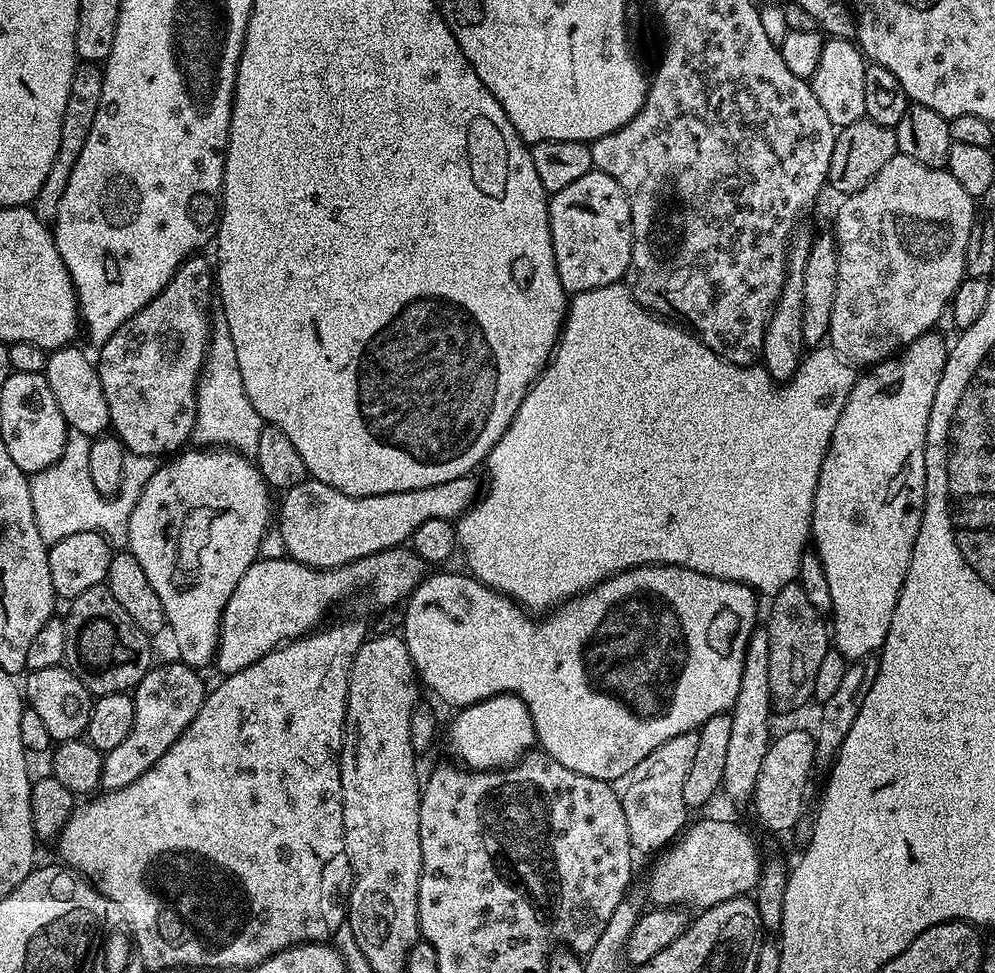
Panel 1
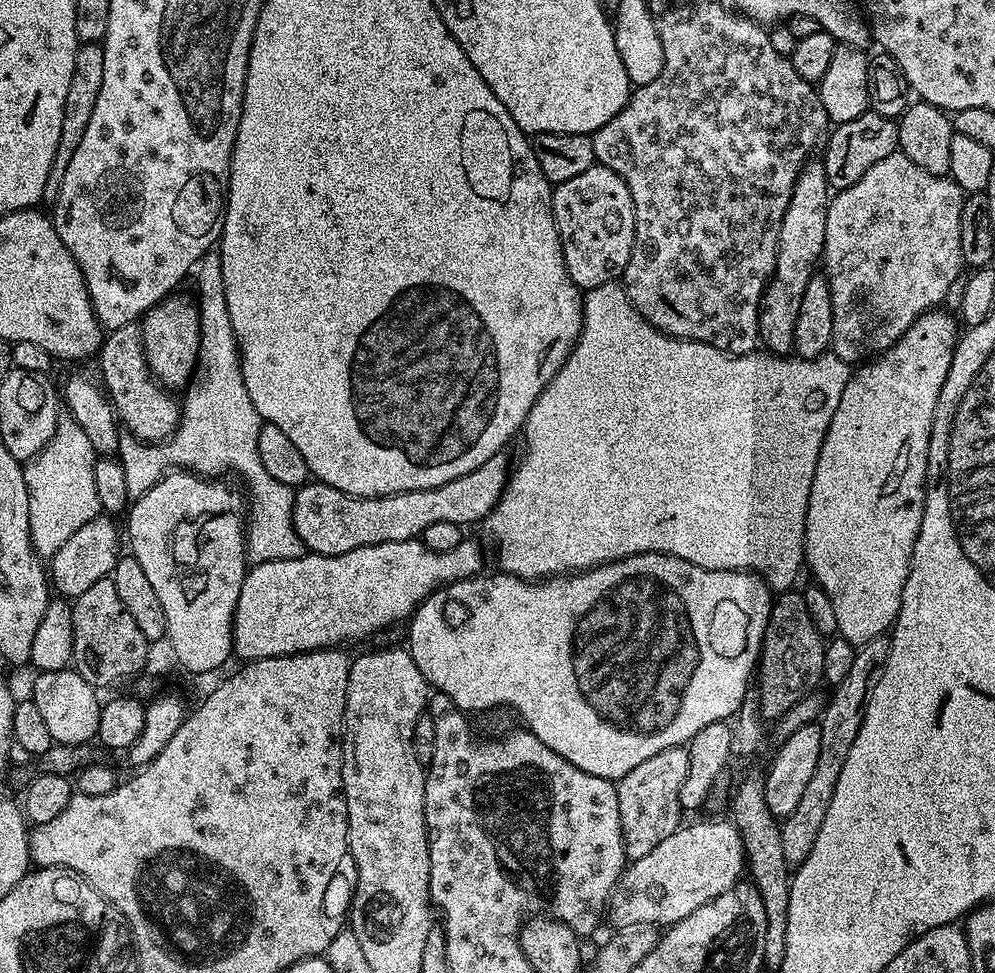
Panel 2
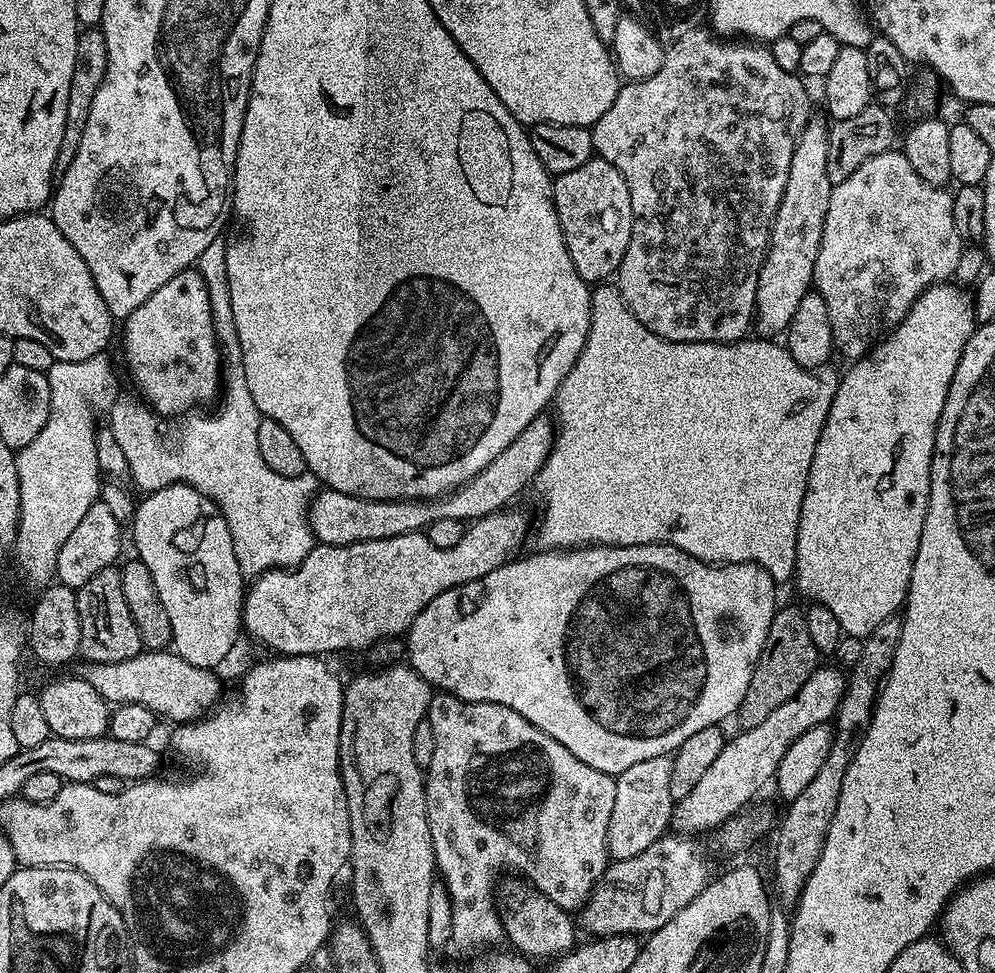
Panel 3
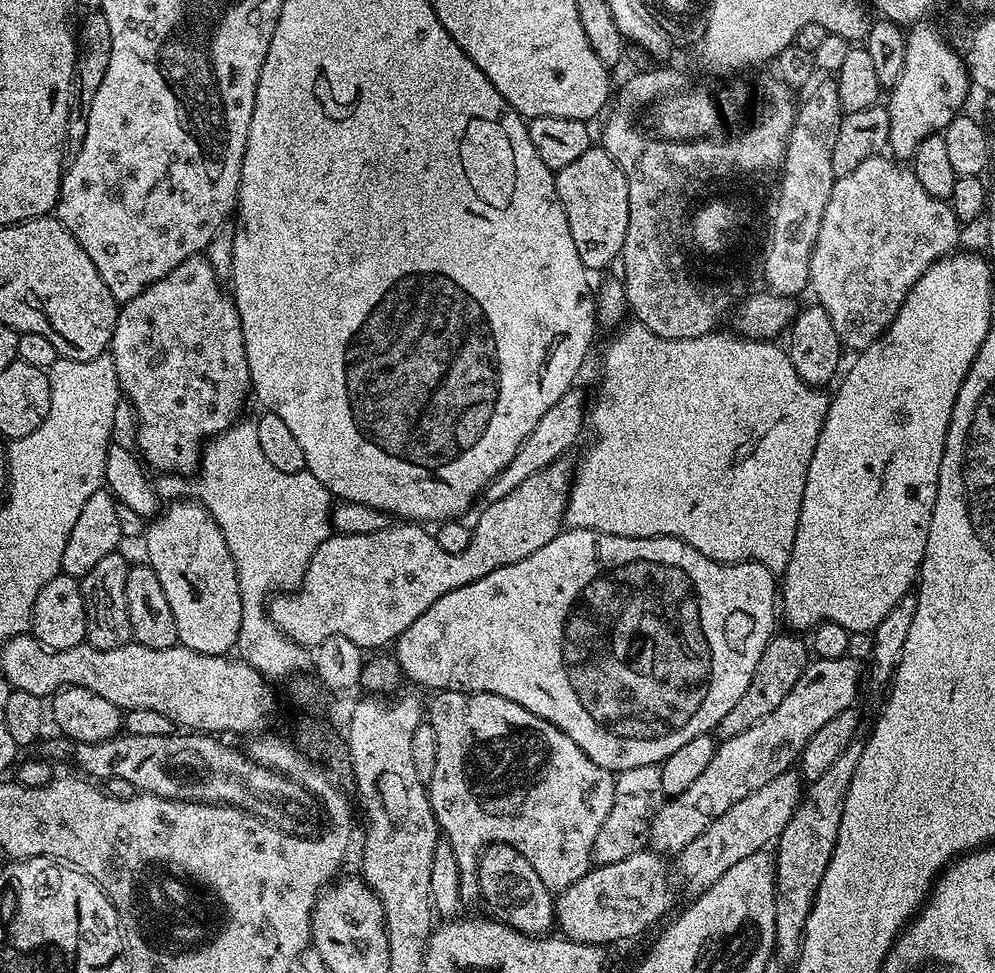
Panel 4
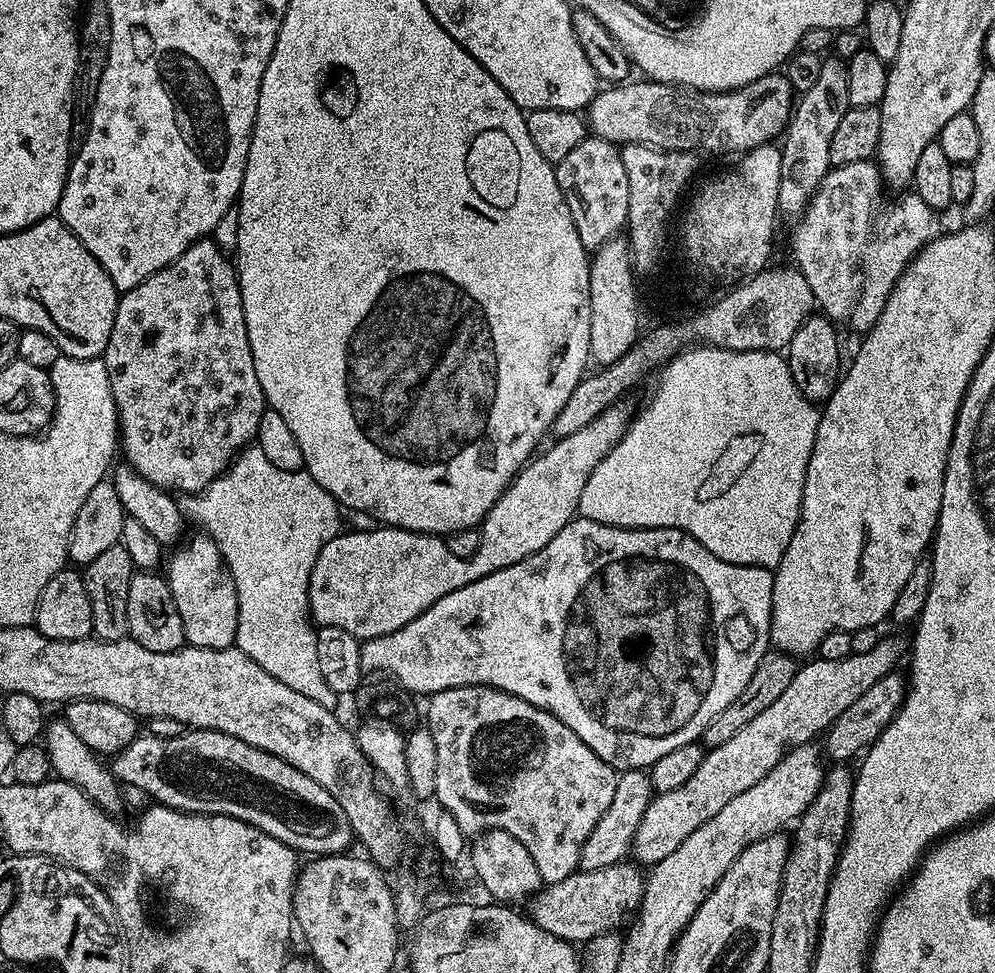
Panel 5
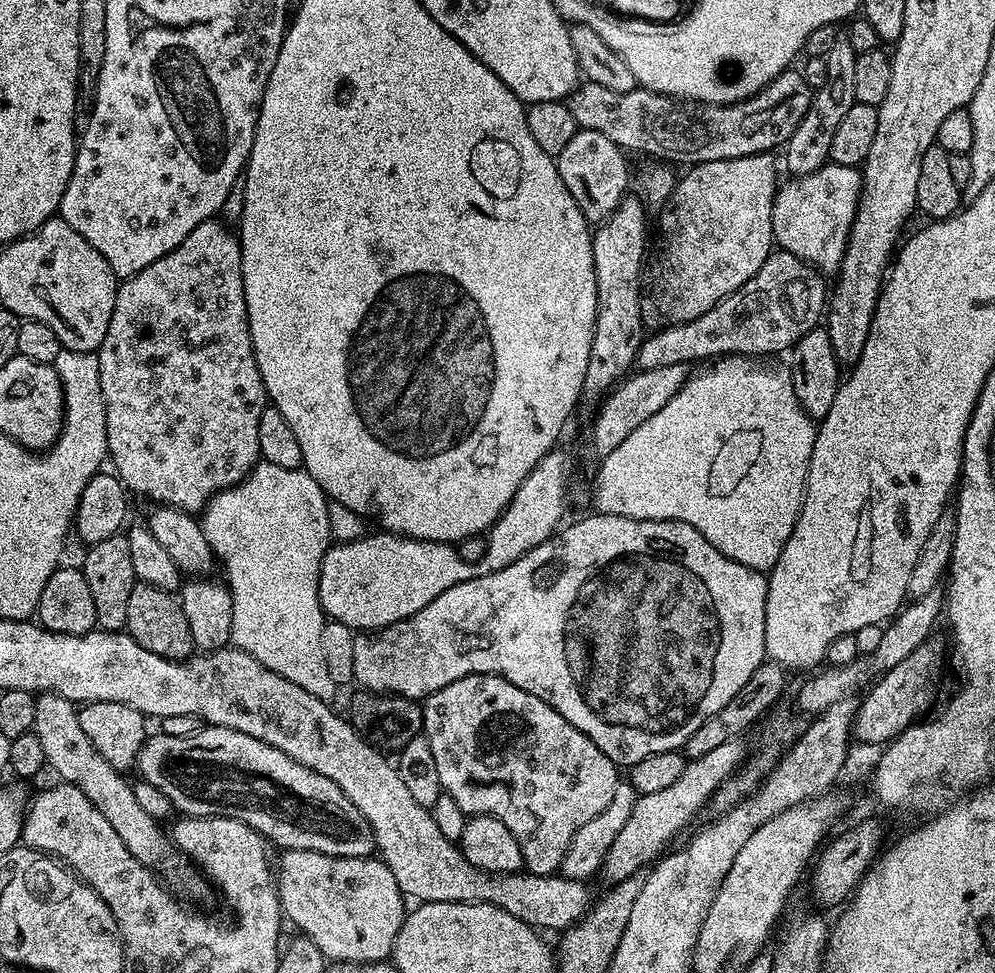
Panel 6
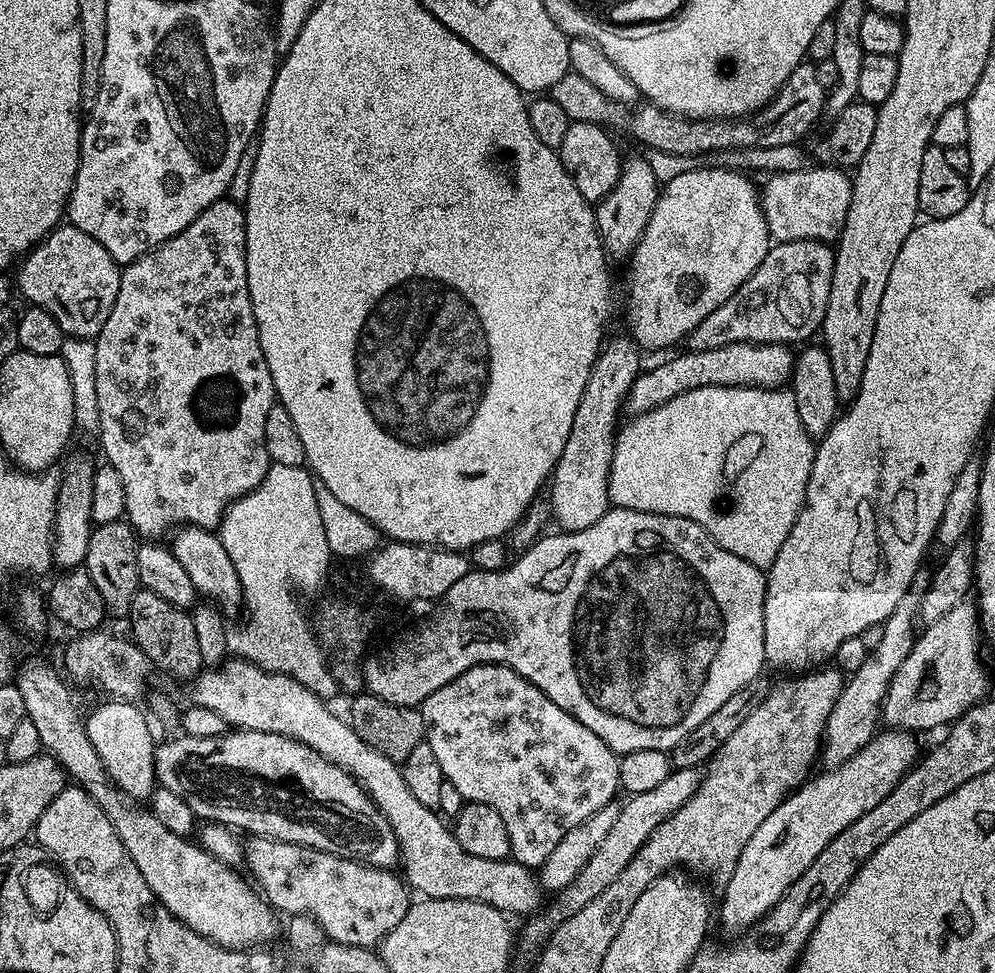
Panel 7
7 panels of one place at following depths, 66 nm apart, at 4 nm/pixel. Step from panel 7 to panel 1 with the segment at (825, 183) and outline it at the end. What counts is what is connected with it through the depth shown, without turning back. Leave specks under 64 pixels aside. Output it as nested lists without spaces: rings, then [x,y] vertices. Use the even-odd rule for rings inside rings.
[[[897,154],[894,158],[890,158],[890,162],[886,162],[886,166],[882,166],[882,170],[878,170],[878,174],[874,174],[874,178],[870,182],[866,182],[866,186],[862,186],[862,190],[857,192],[847,193],[843,197],[844,200],[840,204],[840,209],[836,212],[836,228],[834,227],[834,235],[836,237],[836,253],[838,254],[838,290],[834,298],[834,314],[830,314],[830,330],[828,331],[828,340],[830,347],[836,351],[843,360],[847,360],[853,366],[871,366],[880,364],[883,360],[889,360],[892,356],[896,355],[901,348],[905,348],[908,344],[913,344],[919,336],[925,336],[926,333],[933,331],[937,327],[936,323],[940,320],[940,315],[949,311],[952,296],[958,290],[958,286],[966,279],[964,274],[964,267],[966,266],[966,242],[970,242],[970,226],[974,226],[978,209],[976,209],[977,201],[970,195],[966,194],[966,190],[962,185],[954,179],[954,174],[948,172],[947,167],[931,168],[930,166],[922,166],[922,162],[914,162],[914,158],[906,158],[905,156]]]

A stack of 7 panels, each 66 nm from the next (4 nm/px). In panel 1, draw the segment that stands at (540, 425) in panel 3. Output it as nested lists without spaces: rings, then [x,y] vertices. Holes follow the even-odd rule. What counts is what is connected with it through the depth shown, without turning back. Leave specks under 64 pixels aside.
[[[469,474],[454,478],[450,482],[442,482],[418,490],[402,490],[373,496],[342,494],[342,490],[334,490],[334,486],[326,486],[326,482],[306,479],[298,486],[287,489],[283,493],[284,501],[278,504],[278,516],[280,512],[278,531],[284,543],[285,553],[308,568],[338,568],[358,558],[381,552],[384,548],[399,548],[407,545],[411,541],[414,530],[418,530],[422,522],[430,522],[433,518],[455,522],[476,503],[482,492],[482,484],[481,481],[479,484],[474,477],[475,475]]]

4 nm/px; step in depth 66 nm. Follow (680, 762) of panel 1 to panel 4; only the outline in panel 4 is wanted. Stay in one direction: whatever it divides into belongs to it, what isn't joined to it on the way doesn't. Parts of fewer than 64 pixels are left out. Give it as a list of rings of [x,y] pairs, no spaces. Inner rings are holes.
[[[657,765],[634,766],[619,773],[614,786],[614,806],[610,806],[610,814],[606,822],[602,822],[598,838],[594,838],[593,861],[596,864],[622,862],[622,858],[630,858],[630,854],[645,851],[652,819],[656,817],[656,811],[662,807],[665,799],[662,771]]]

